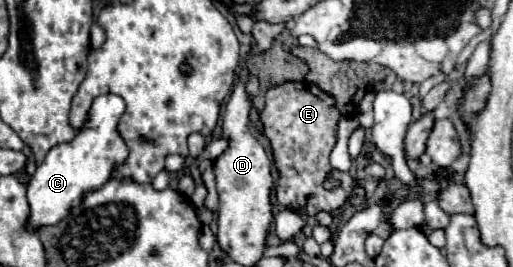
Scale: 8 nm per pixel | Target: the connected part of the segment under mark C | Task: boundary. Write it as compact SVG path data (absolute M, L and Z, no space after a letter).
M100 95L94 99L86 123L76 131L74 139L68 143L54 145L46 159L38 165L36 173L28 183L28 203L30 203L30 219L28 227L38 229L40 225L56 225L72 207L82 203L84 195L102 187L118 165L128 159L126 141L118 133L118 119L122 117L126 105L118 95Z

